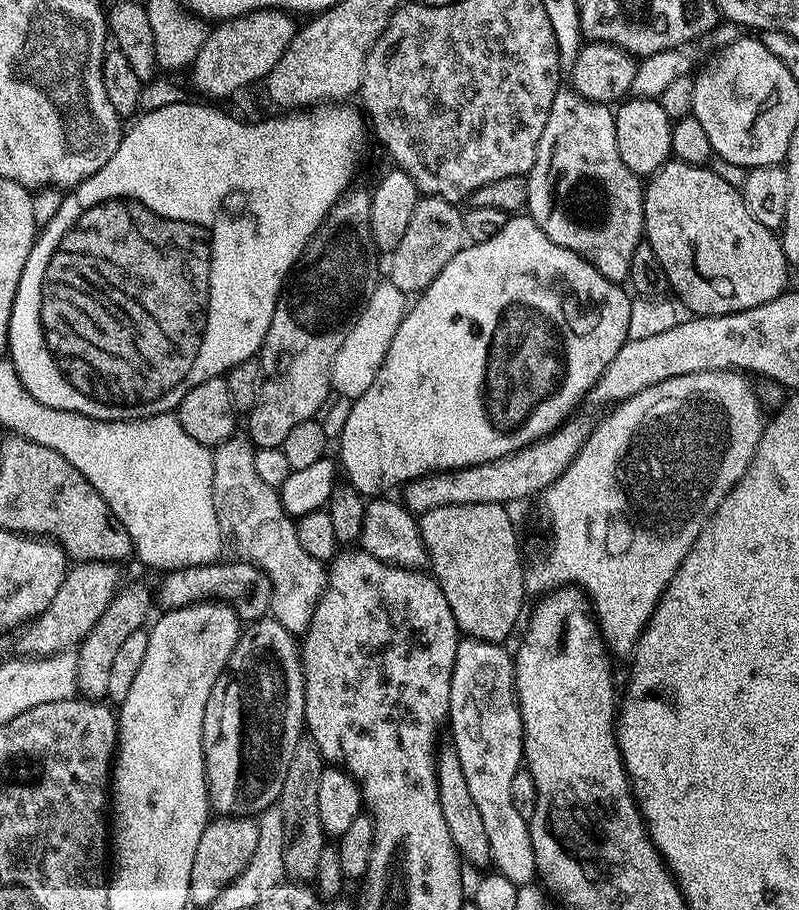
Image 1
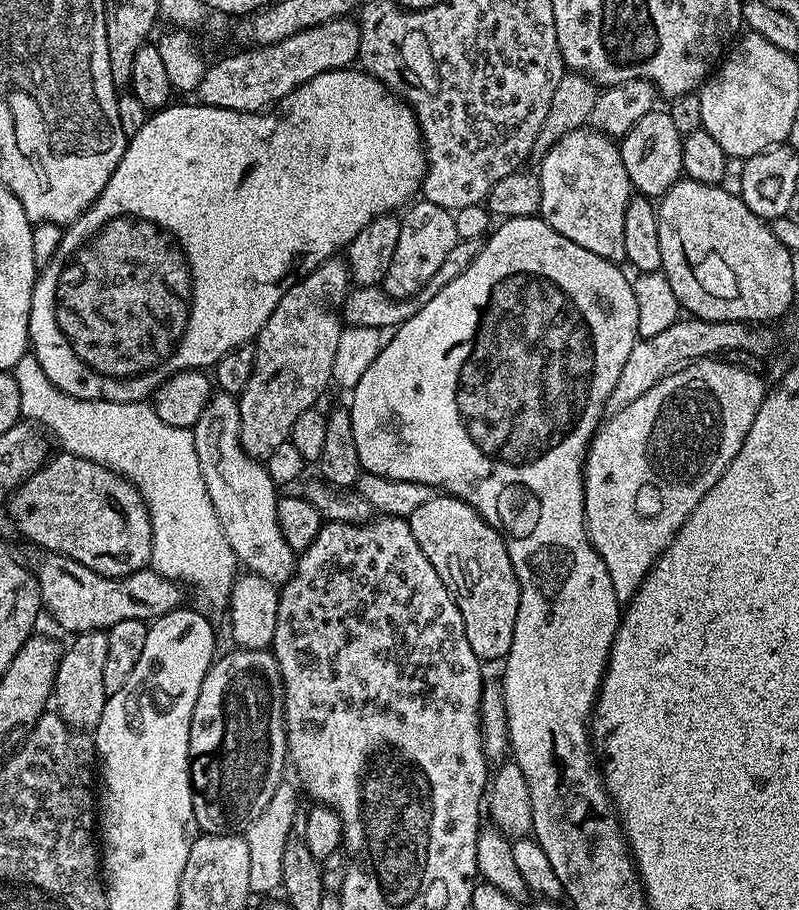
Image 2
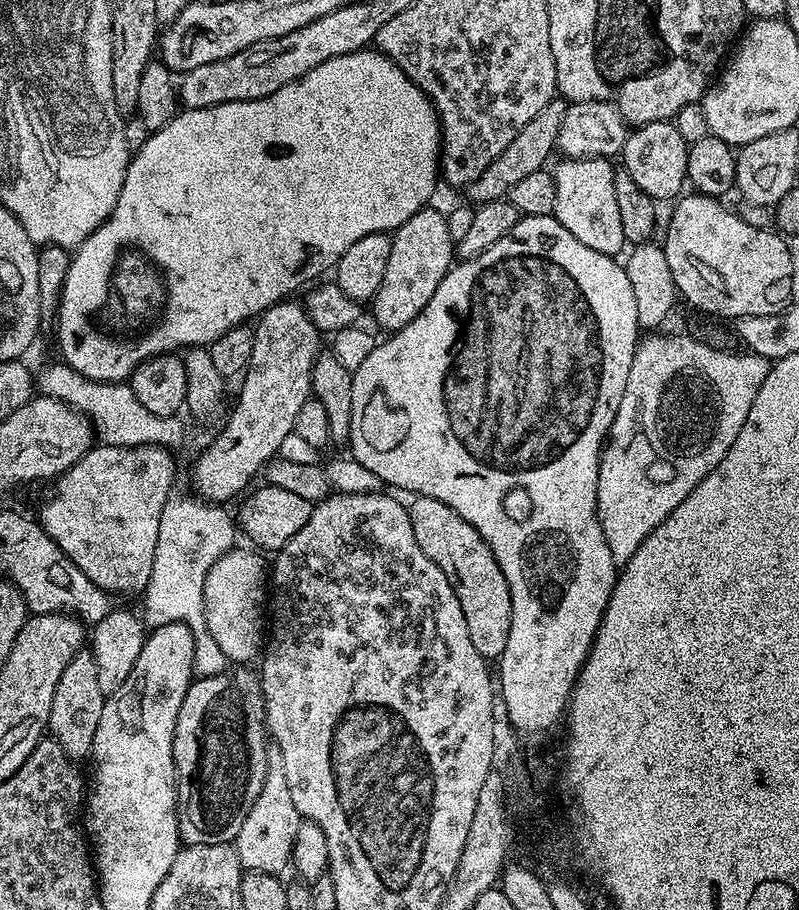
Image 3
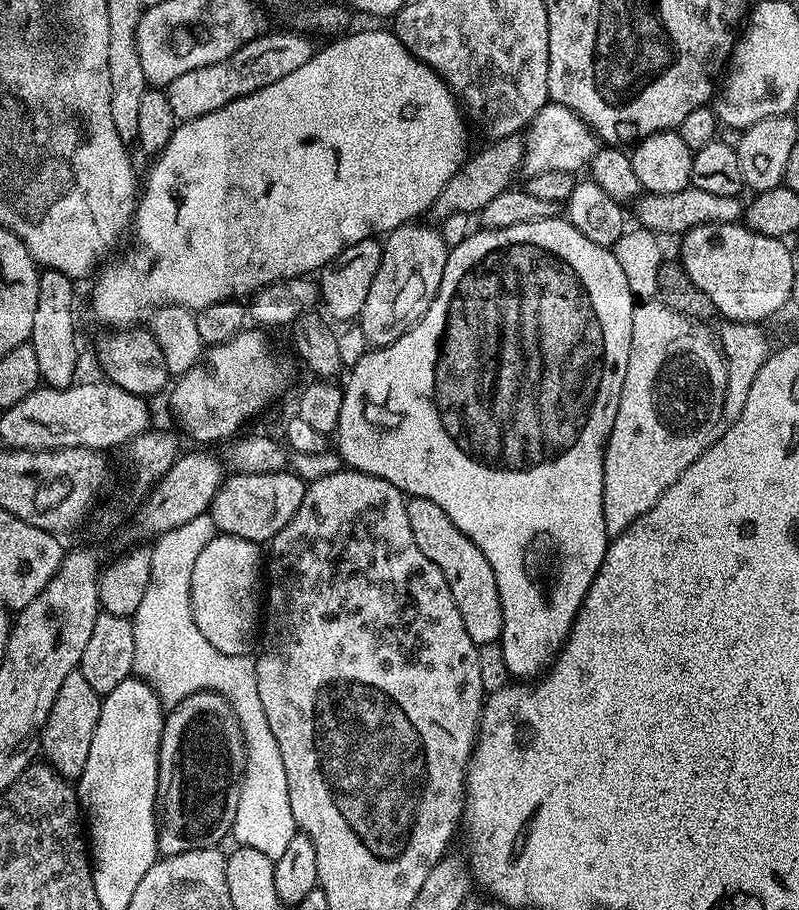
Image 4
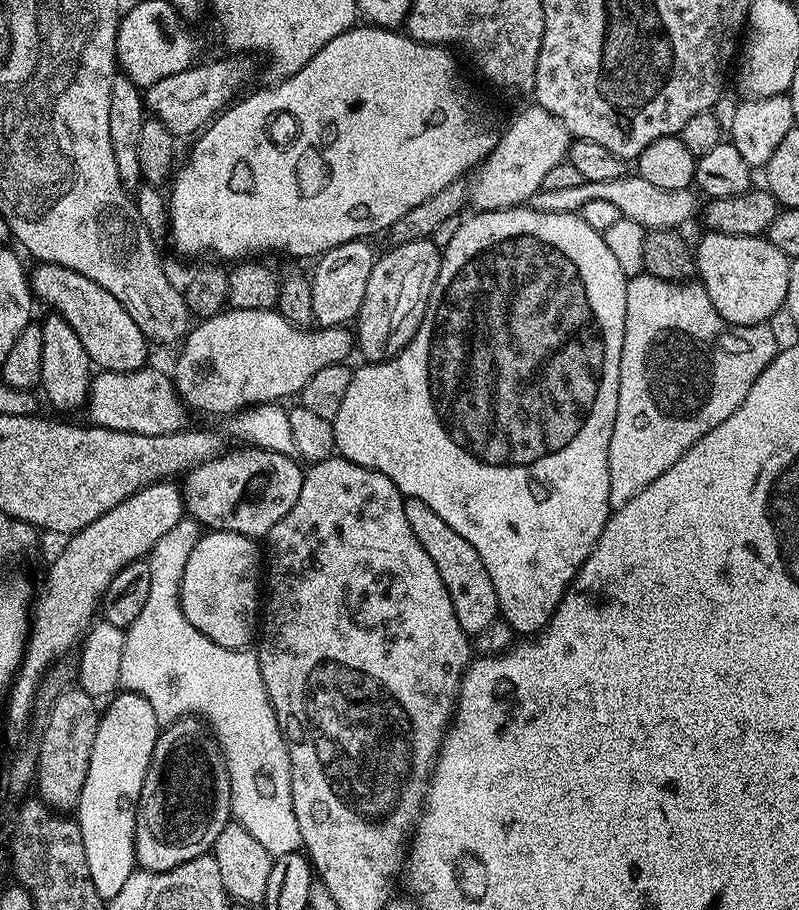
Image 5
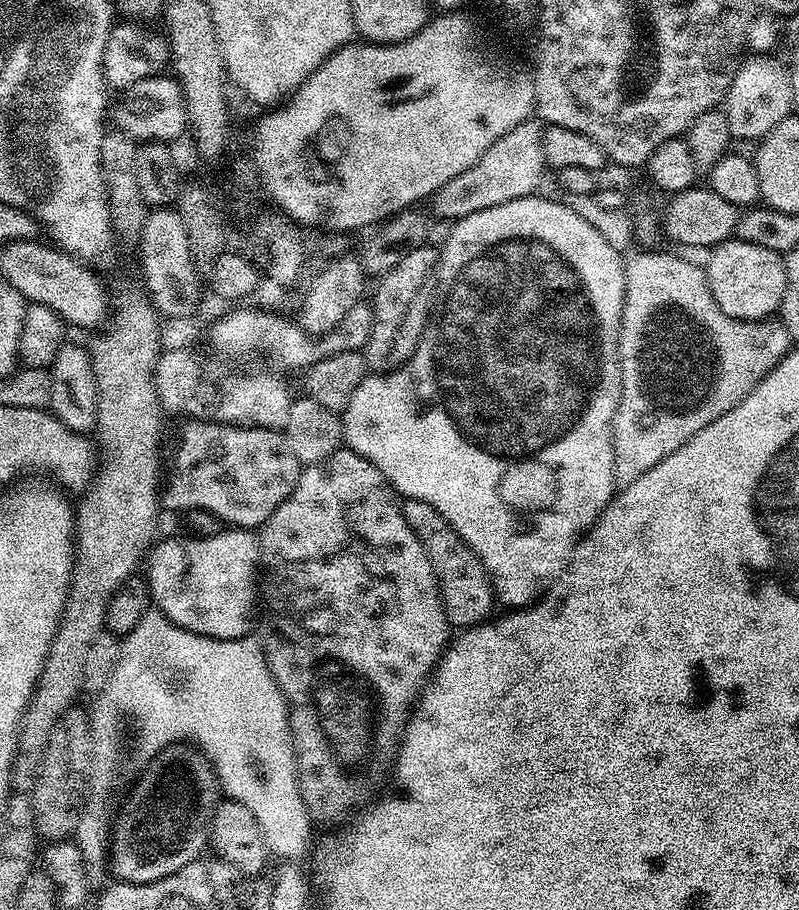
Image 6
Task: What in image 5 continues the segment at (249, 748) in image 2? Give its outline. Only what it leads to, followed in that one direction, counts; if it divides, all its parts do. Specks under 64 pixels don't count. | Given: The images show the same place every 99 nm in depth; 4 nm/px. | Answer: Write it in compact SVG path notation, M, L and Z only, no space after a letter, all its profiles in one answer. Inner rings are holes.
M181 716L180 719L175 720L173 724L167 725L161 731L159 738L156 740L154 746L154 754L150 758L150 766L146 770L146 778L142 782L142 794L136 803L136 862L137 865L145 872L169 872L178 866L182 866L186 862L190 862L194 858L211 853L214 842L218 838L218 834L222 834L222 830L233 819L232 814L232 791L230 790L230 774L228 767L224 761L224 752L220 749L219 742L216 737L212 735L209 725L205 723L201 717L195 716Z

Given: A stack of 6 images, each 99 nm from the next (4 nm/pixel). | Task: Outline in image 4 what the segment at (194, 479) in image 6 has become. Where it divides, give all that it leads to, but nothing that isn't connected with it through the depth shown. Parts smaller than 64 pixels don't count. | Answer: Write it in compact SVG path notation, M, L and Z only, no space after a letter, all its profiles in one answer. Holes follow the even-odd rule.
M291 470L270 474L237 471L232 475L220 485L218 494L212 500L210 515L217 533L257 542L271 541L278 530L282 530L282 526L286 526L290 518L294 518L294 510L302 506L305 481Z

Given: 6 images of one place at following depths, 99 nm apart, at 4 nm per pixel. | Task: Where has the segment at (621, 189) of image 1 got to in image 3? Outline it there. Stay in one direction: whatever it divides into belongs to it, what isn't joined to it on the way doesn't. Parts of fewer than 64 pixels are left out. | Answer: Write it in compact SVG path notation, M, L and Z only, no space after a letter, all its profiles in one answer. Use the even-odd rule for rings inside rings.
M602 156L590 158L564 158L554 168L556 177L556 201L554 215L556 221L578 242L590 246L590 250L598 250L598 254L619 257L620 251L626 248L622 234L622 214L618 214L617 196L614 194L614 178L617 169L612 168L613 161Z

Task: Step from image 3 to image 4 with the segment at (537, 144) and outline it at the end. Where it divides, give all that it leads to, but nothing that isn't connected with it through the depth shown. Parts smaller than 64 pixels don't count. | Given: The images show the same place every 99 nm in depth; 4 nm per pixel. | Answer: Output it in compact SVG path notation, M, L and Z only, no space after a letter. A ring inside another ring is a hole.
M523 135L507 136L501 140L488 142L477 156L469 155L432 204L430 216L433 216L433 221L442 221L450 214L459 212L478 214L486 206L486 202L498 198L498 194L513 187L515 180L512 179L515 178L516 172L518 176L524 163L524 142Z

